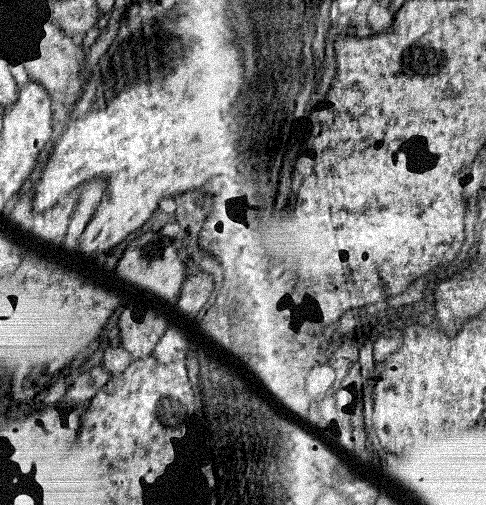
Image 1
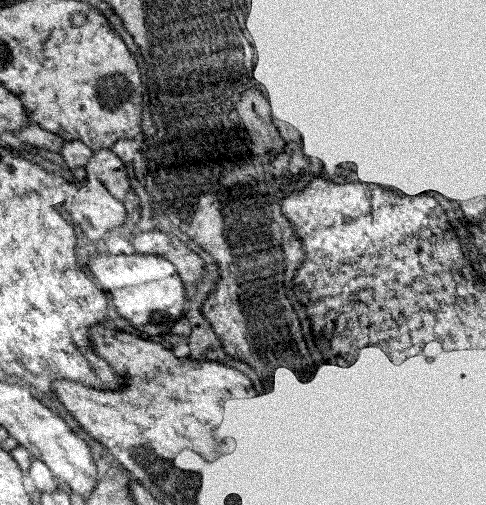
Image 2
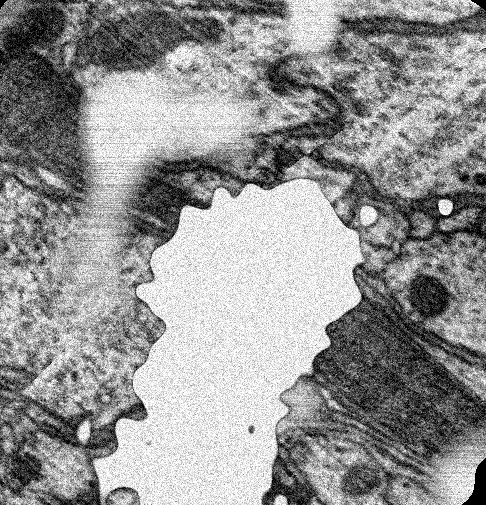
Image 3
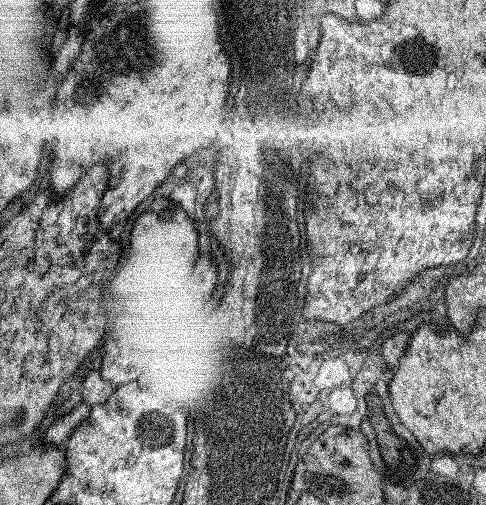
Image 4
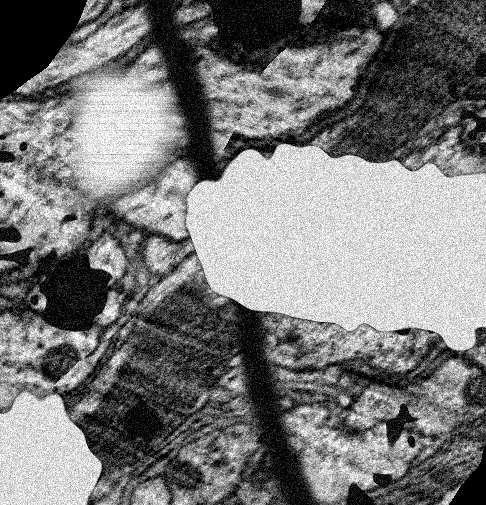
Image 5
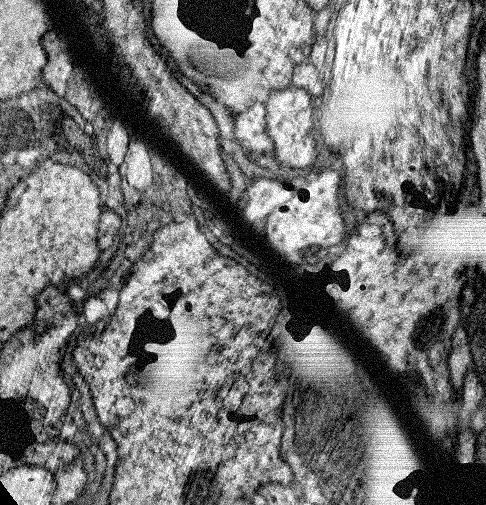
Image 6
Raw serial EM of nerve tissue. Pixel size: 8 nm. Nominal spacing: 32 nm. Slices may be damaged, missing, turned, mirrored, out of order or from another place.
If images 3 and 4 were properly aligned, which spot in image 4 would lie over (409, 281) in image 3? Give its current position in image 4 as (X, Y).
(156, 408)

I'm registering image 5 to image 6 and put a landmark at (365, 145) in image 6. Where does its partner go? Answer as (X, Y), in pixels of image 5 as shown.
(72, 186)

